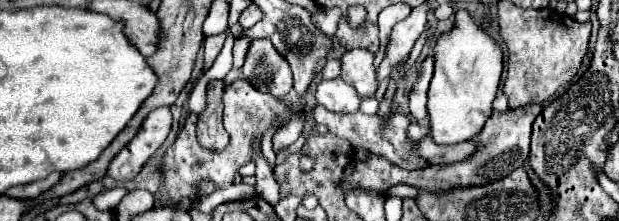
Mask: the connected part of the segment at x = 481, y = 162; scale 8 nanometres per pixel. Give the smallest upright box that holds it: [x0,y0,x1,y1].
[375,105,543,189]

